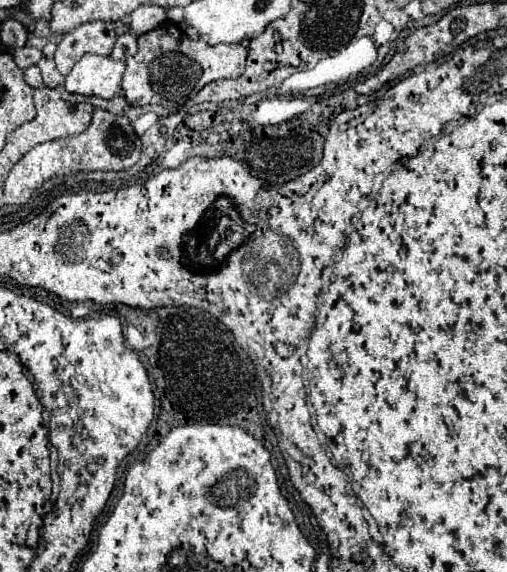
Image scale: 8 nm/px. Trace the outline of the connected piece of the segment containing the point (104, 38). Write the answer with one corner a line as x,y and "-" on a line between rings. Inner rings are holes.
89,21
85,25
79,25
71,33
63,35
55,51
55,65
63,75
67,75
85,53
111,55
115,39
117,33
113,29
113,23

